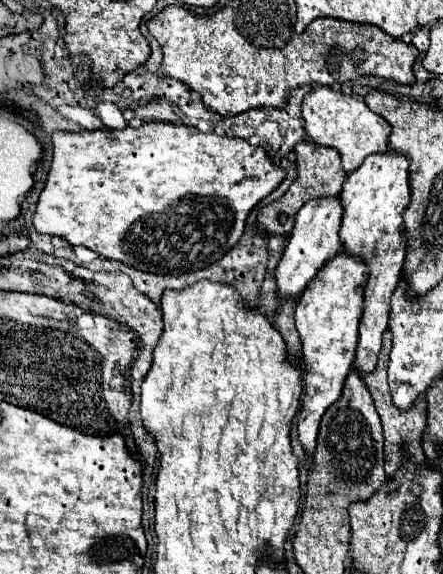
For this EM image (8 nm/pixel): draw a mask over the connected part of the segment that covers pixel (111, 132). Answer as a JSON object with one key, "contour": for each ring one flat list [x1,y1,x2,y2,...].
{"contour":[[144,123,140,127,126,127,122,131,118,129,100,129,100,131,80,131,80,133,70,133,70,131,56,131,52,135,54,143,54,159,50,165,48,181,44,191,40,193,38,207,34,213,34,227,38,233,46,235,58,235,66,239,70,245,84,245,96,253,100,253,106,259,116,259,122,261,134,269,148,271,148,273,164,273,164,275,180,275,180,273,190,273,198,269,204,269,220,259,220,255,228,253,236,241,240,239,246,219,250,211,262,201,266,195,270,195,286,177,286,171,274,165,266,151,262,147,252,147,244,139,236,137,218,137,216,133,200,133,196,127,186,127,186,125,172,125,172,123]]}

